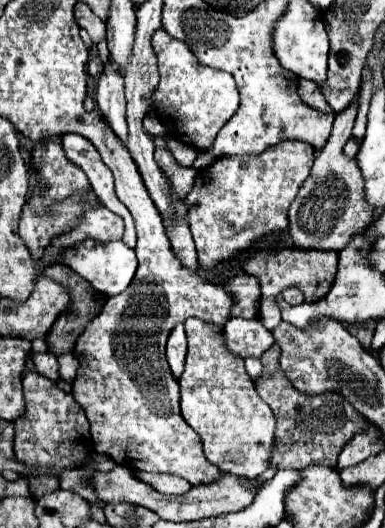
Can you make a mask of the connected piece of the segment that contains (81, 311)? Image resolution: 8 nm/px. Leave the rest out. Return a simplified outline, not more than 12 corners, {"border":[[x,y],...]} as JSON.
{"border":[[65,264],[47,266],[71,292],[71,308],[45,338],[49,352],[73,352],[79,334],[101,312],[99,294]]}

